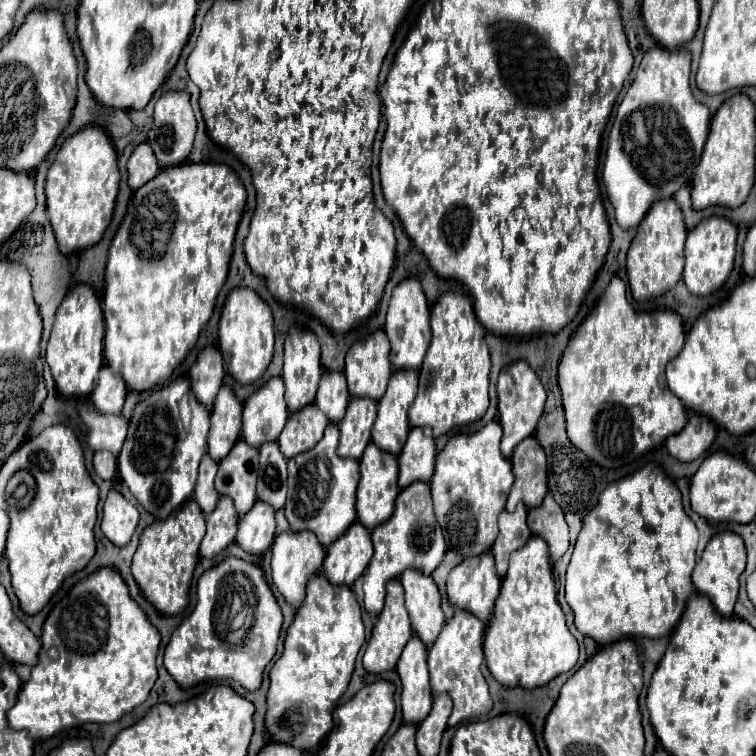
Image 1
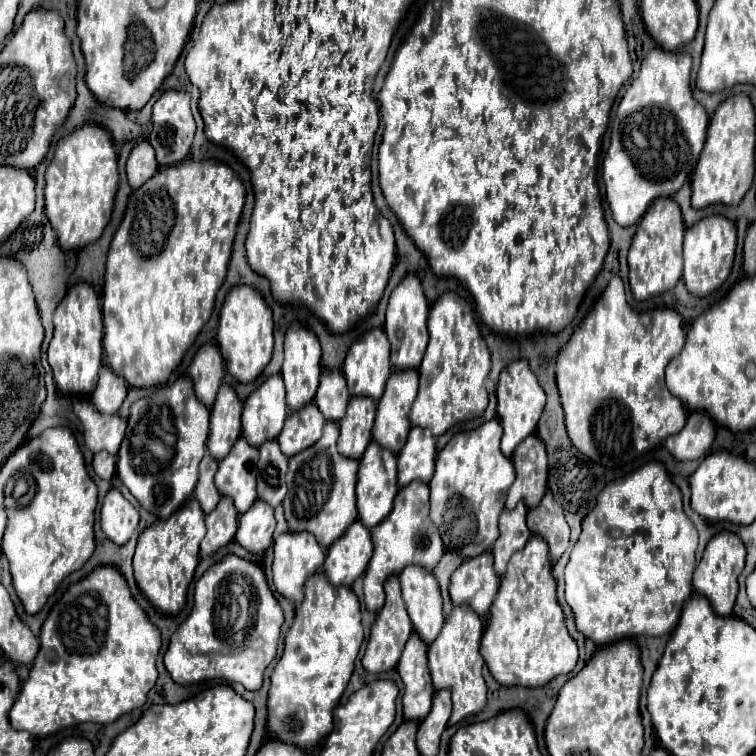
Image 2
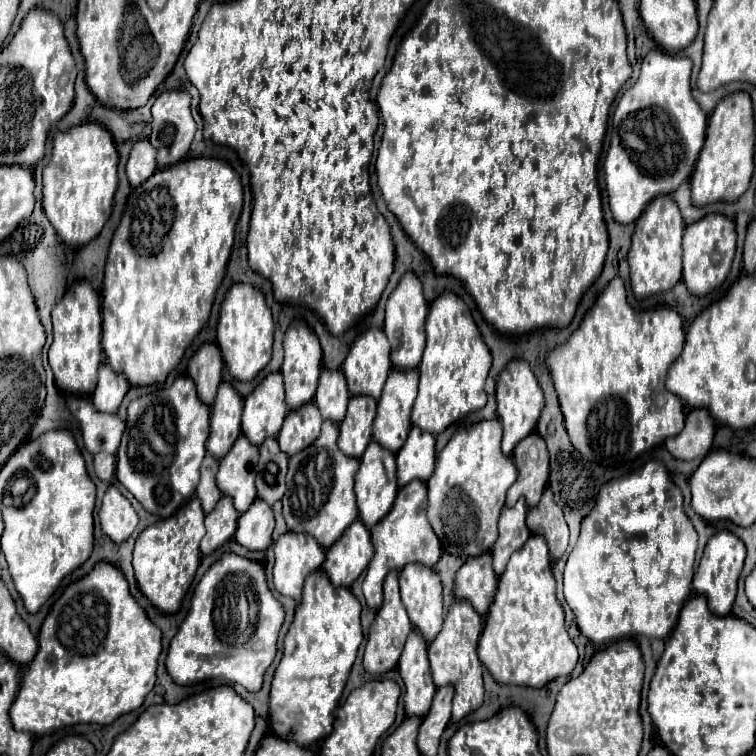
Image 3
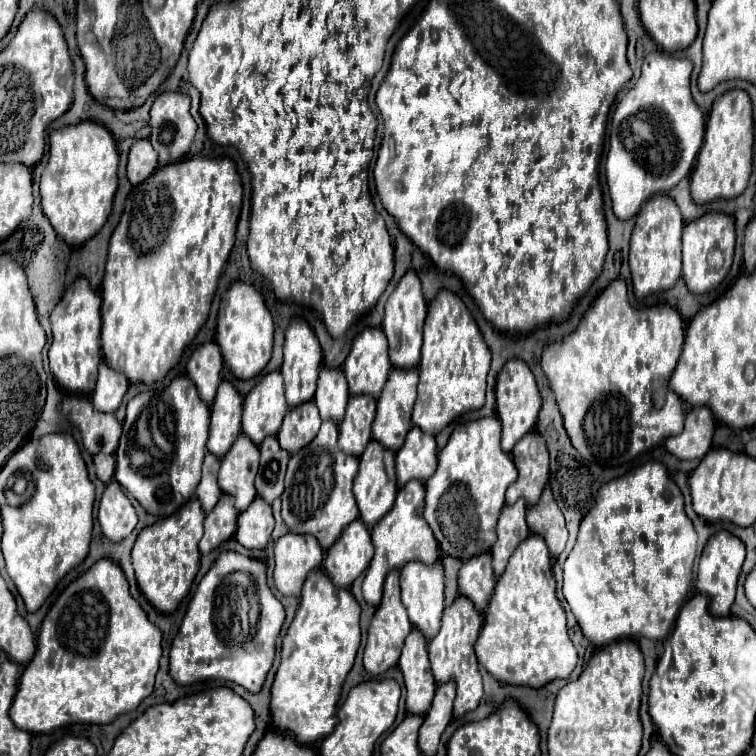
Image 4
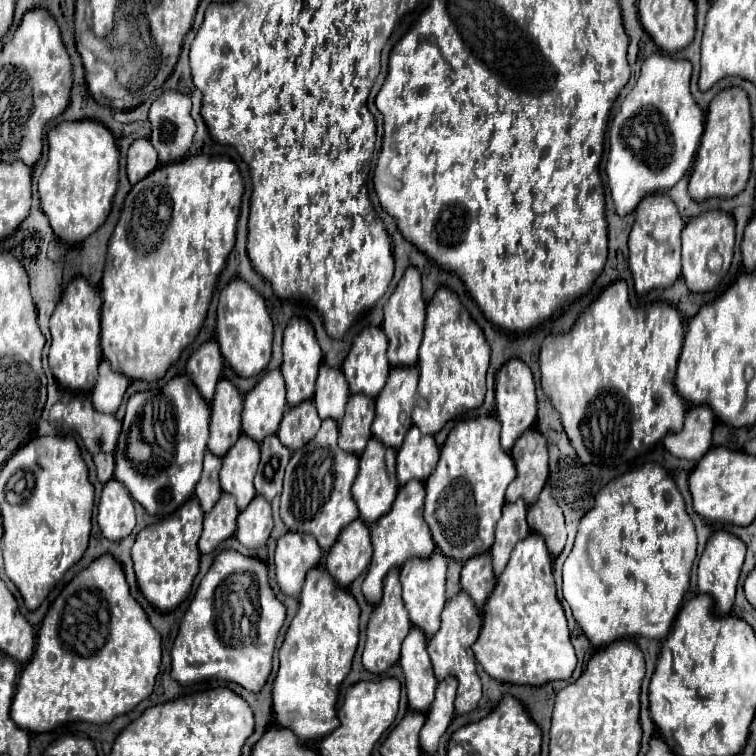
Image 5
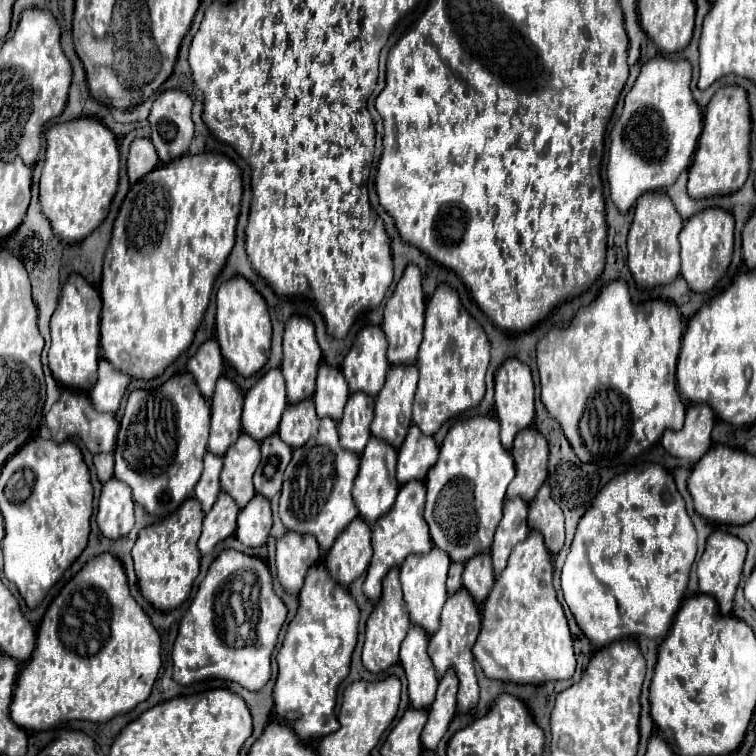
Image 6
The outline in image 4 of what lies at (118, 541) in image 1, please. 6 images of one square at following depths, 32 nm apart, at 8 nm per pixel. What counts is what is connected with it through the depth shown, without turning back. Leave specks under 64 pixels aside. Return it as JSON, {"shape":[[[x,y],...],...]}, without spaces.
{"shape":[[[110,482],[104,490],[98,510],[98,522],[104,536],[114,542],[122,542],[136,528],[136,510],[118,482]]]}

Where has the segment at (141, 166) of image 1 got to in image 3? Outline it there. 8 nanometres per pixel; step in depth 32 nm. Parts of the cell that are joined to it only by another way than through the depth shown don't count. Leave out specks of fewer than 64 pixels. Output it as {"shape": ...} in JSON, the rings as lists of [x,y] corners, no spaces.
{"shape":[[[140,140],[134,144],[128,164],[126,164],[126,174],[130,180],[130,186],[140,186],[144,184],[152,174],[156,172],[156,152],[148,140]]]}

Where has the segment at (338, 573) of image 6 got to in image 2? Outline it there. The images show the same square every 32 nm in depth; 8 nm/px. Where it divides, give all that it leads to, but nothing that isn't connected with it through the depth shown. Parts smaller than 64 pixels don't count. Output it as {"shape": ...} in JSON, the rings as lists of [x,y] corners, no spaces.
{"shape":[[[356,520],[344,536],[340,536],[326,554],[324,574],[334,586],[352,586],[352,582],[362,576],[372,556],[370,530]]]}

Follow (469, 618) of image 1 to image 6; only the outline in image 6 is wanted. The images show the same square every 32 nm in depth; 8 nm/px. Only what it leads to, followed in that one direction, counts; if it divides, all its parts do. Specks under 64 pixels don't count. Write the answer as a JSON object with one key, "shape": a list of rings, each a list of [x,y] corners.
{"shape":[[[462,588],[446,600],[444,610],[442,610],[442,624],[440,624],[438,632],[430,638],[430,644],[428,644],[428,654],[434,662],[438,678],[442,678],[448,672],[448,668],[454,668],[454,672],[460,680],[458,712],[472,710],[480,698],[480,688],[478,688],[478,680],[474,674],[474,656],[472,656],[472,646],[478,638],[478,632],[480,632],[480,608],[472,600],[472,596]]]}

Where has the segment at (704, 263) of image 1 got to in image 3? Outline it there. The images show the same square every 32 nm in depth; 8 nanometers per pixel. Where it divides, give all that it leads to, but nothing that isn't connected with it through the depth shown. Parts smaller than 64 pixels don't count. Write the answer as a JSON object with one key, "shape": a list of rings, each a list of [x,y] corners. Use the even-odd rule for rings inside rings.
{"shape":[[[708,214],[702,220],[686,226],[686,230],[684,230],[684,272],[682,272],[682,280],[688,288],[688,292],[694,296],[706,296],[714,288],[718,288],[730,272],[730,266],[734,260],[734,250],[736,250],[734,220],[730,220],[722,214]],[[714,254],[718,254],[720,260],[714,260],[712,258]]]}

